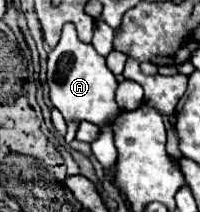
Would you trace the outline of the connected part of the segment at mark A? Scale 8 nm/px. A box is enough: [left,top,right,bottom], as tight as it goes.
[48,24,120,126]

